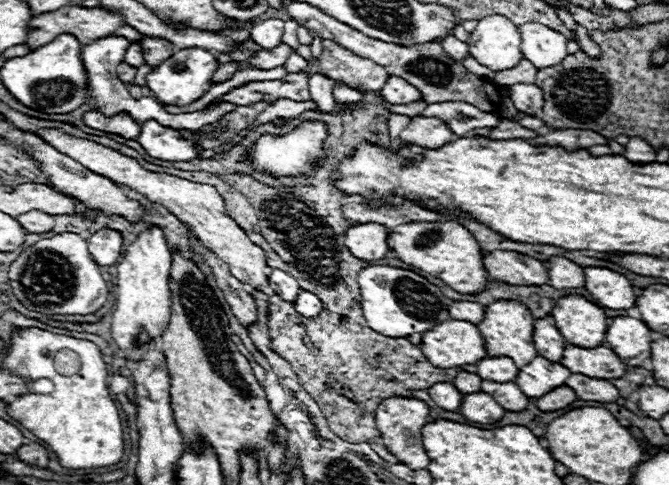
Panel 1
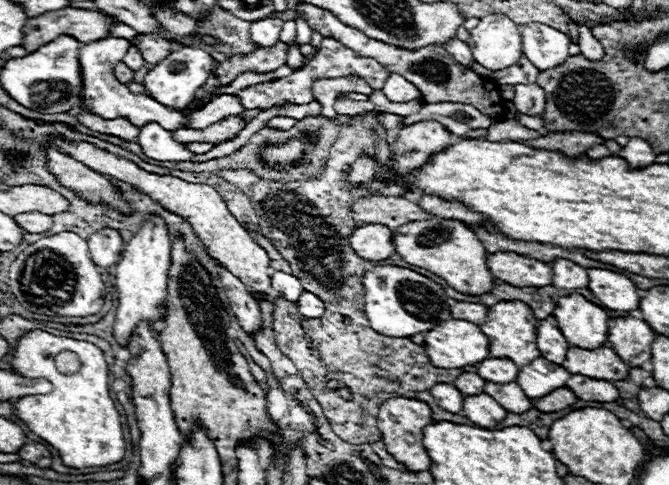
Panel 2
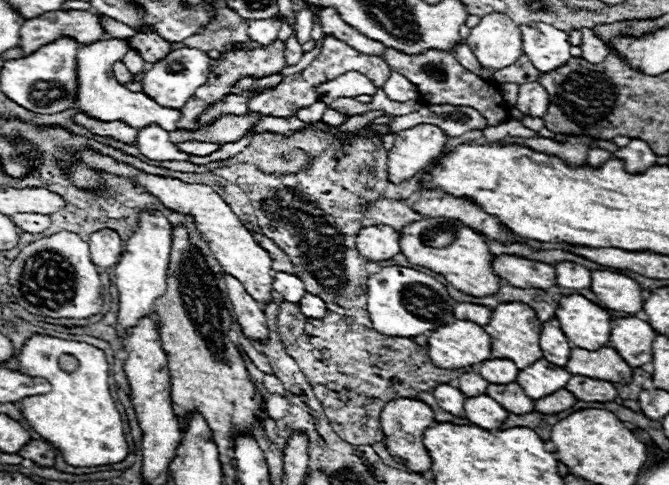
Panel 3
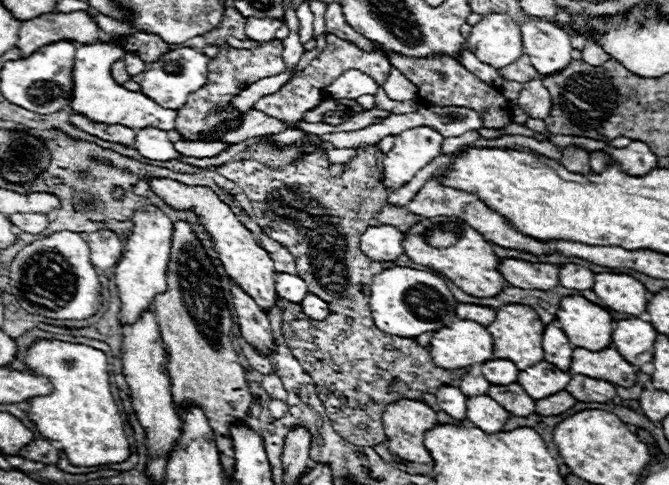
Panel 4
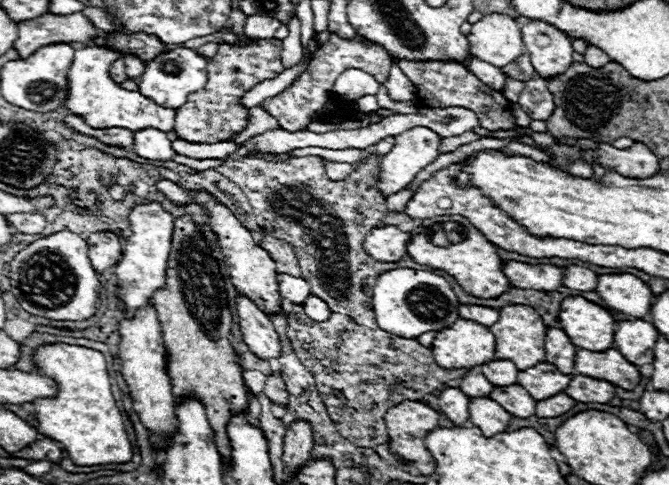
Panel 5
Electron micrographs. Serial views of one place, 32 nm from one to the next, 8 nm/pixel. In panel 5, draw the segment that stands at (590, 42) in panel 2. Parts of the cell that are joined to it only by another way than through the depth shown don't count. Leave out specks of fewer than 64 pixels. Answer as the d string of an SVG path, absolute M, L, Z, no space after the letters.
M588 46L586 54L584 54L584 62L590 64L592 68L602 68L604 64L610 62L610 58L608 58L608 54L604 54L600 48L596 48L596 46Z

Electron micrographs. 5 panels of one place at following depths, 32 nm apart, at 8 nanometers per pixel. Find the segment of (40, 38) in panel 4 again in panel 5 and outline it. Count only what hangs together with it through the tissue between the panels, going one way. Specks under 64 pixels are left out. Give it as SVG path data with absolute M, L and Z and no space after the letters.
M74 12L68 16L44 14L32 20L24 20L18 24L18 32L20 34L18 40L14 42L14 48L18 50L20 58L26 58L46 44L58 42L88 44L98 30L88 22L88 18L82 12Z

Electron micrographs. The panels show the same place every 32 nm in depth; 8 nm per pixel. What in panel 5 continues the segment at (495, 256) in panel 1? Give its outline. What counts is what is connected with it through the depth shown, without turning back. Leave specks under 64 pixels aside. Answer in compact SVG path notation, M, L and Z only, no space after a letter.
M510 260L504 264L504 274L516 288L538 288L542 292L552 292L562 286L562 270L552 264L524 264Z

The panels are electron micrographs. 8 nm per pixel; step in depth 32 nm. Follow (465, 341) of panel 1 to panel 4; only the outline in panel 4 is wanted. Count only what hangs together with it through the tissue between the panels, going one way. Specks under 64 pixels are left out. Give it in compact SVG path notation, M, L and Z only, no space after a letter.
M456 320L450 328L440 328L428 348L434 364L446 370L484 364L494 358L492 334L470 320Z

